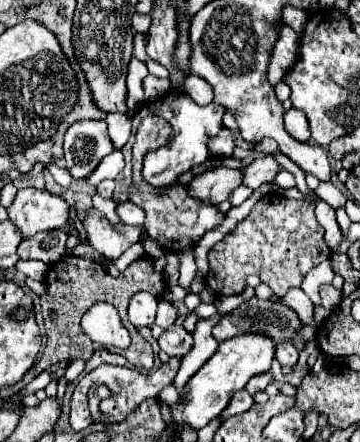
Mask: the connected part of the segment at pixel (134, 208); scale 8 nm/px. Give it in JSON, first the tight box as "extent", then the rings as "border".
{"extent":[117,202,145,226],"border":[[[119,202],[117,204],[117,214],[119,214],[119,218],[121,218],[121,222],[123,224],[133,224],[133,226],[143,226],[143,220],[145,220],[145,216],[143,216],[143,210],[137,206],[137,204],[133,204],[133,202]]]}

